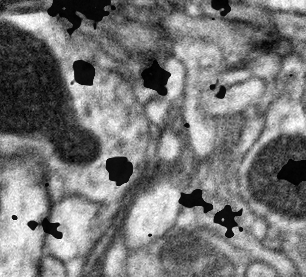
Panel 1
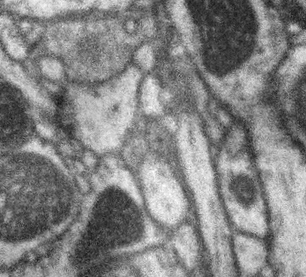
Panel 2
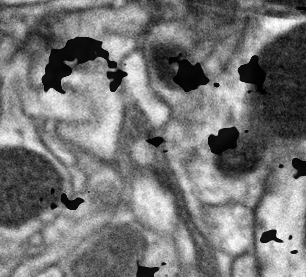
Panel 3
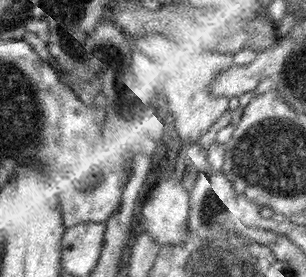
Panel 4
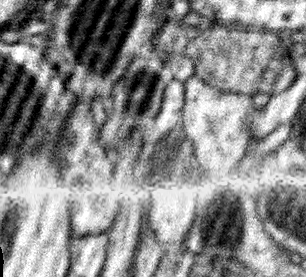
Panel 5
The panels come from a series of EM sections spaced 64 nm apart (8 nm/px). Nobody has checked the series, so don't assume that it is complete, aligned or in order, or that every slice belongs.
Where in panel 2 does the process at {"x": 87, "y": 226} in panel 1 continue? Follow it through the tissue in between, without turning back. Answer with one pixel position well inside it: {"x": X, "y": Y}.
{"x": 251, "y": 255}

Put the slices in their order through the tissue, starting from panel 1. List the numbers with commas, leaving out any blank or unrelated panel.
1, 3, 4, 5, 2

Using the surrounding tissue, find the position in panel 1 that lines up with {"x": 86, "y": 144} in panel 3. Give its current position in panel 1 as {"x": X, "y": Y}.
{"x": 219, "y": 139}

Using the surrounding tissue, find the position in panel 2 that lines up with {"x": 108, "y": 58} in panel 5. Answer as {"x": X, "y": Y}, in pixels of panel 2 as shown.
{"x": 215, "y": 53}

